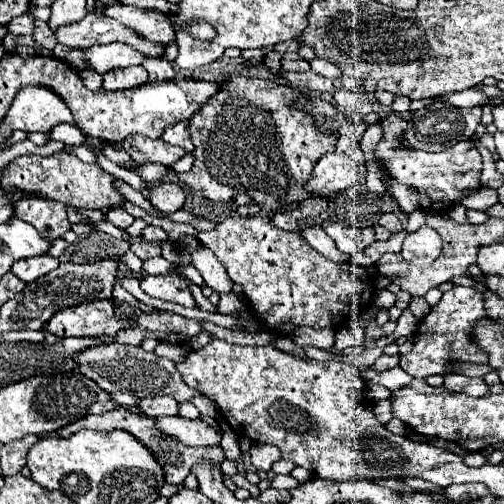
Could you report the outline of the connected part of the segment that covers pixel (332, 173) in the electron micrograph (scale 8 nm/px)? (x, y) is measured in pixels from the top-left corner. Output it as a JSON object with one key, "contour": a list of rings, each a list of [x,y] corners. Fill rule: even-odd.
{"contour":[[[326,153],[314,167],[312,179],[306,183],[318,195],[332,195],[344,191],[358,181],[358,165],[348,153]]]}

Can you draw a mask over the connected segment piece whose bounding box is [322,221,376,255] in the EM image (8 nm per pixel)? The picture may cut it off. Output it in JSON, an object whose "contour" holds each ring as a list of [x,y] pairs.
{"contour":[[[324,221],[322,229],[332,237],[332,241],[336,243],[338,251],[352,255],[356,251],[366,249],[370,243],[374,243],[374,229],[366,227],[366,229],[354,229],[354,227],[346,227],[346,225],[338,225],[338,223],[330,223]]]}

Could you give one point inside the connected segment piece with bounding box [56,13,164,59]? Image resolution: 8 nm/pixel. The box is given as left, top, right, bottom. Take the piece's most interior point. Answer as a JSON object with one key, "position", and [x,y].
{"position":[94,29]}

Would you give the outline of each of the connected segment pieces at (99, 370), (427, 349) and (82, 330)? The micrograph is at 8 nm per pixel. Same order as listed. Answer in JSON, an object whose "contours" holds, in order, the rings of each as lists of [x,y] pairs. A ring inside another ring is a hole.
{"contours":[[[[98,345],[98,347],[90,347],[84,349],[80,353],[74,355],[74,359],[78,361],[80,371],[90,377],[94,383],[100,385],[100,389],[114,393],[114,391],[122,391],[122,393],[132,393],[136,397],[154,397],[154,395],[170,395],[176,401],[190,401],[192,397],[200,395],[196,389],[190,389],[176,365],[168,359],[156,357],[154,353],[144,351],[142,347],[132,347],[132,345]]],[[[454,287],[446,291],[438,305],[430,309],[430,313],[420,321],[418,335],[414,339],[414,349],[408,355],[400,357],[400,367],[412,377],[428,377],[428,375],[450,375],[454,373],[452,365],[456,363],[488,363],[488,355],[474,343],[472,329],[480,319],[486,319],[484,297],[472,287]]],[[[106,299],[62,309],[62,313],[54,313],[54,317],[50,317],[42,329],[54,333],[56,337],[100,337],[114,335],[134,323],[136,321],[130,317],[116,319],[114,303],[112,299]]]]}

